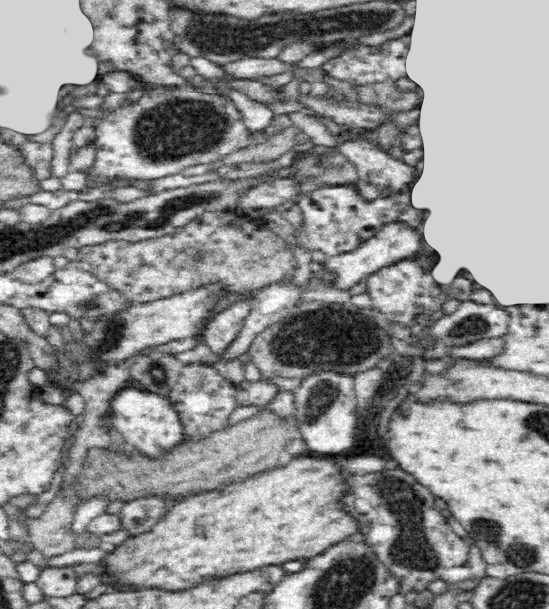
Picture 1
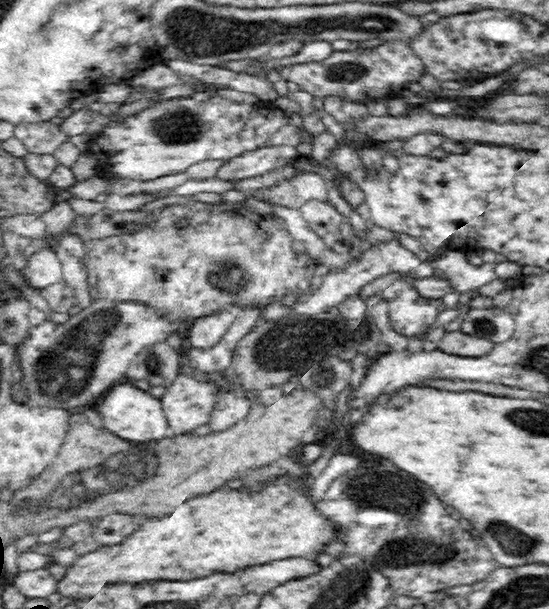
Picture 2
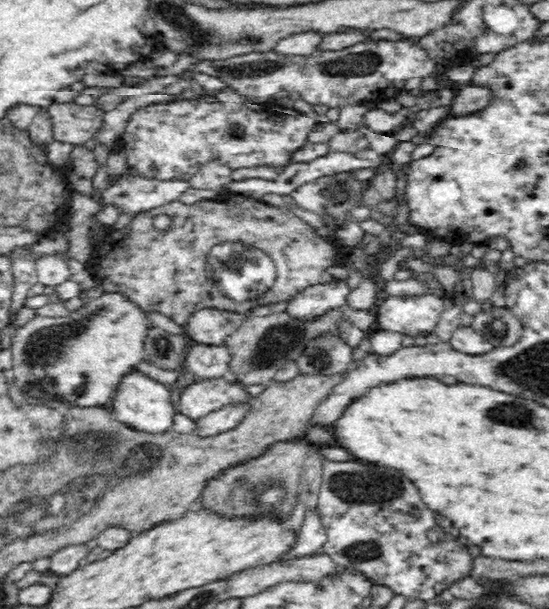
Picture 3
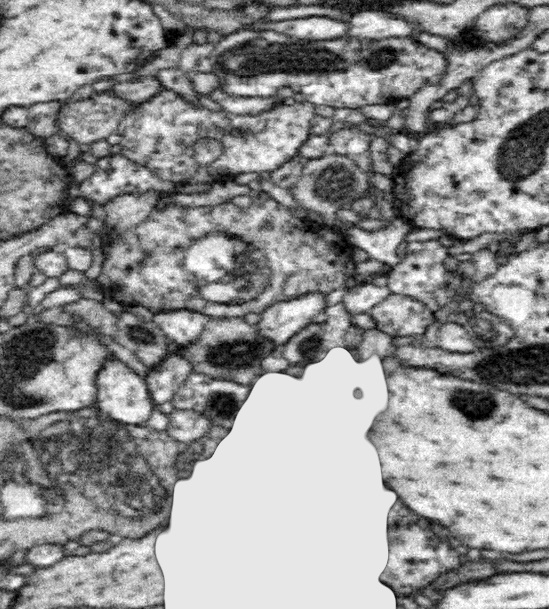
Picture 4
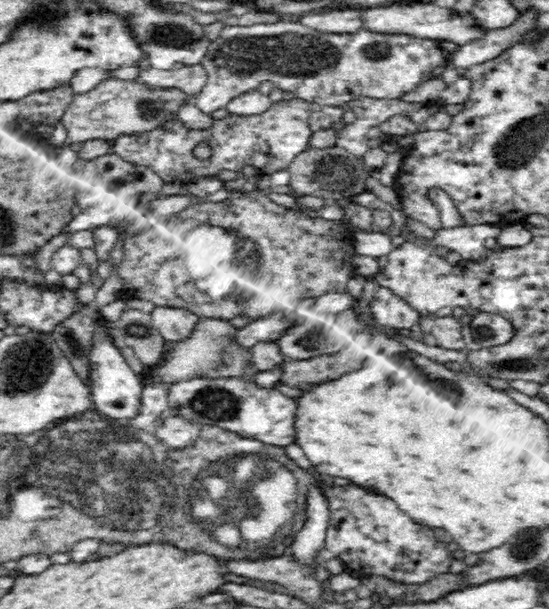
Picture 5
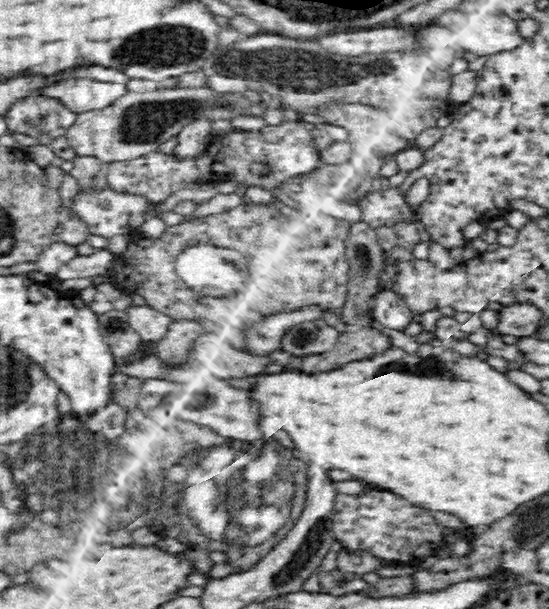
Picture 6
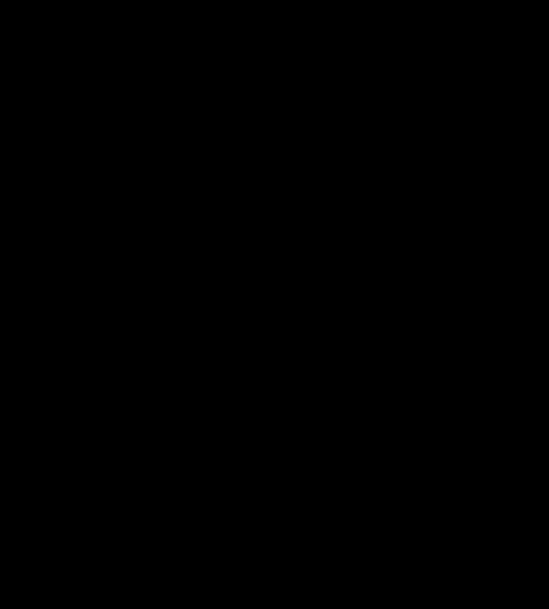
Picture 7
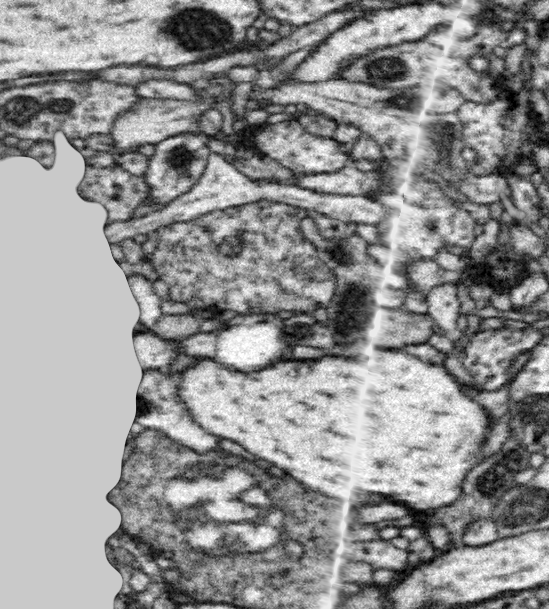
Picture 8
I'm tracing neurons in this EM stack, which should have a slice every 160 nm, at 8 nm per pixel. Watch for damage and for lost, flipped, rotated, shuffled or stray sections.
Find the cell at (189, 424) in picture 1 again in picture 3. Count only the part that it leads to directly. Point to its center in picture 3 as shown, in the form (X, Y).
(197, 400)

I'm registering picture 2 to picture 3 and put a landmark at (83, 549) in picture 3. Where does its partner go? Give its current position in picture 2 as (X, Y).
(70, 541)

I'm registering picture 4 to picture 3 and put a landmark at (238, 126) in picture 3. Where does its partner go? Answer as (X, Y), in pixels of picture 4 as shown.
(228, 121)

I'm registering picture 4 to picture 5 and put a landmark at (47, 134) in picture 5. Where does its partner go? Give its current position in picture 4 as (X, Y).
(52, 137)

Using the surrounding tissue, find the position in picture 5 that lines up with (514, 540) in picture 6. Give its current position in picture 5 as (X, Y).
(506, 553)

